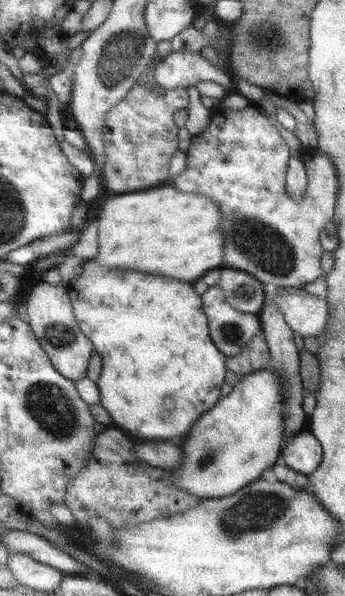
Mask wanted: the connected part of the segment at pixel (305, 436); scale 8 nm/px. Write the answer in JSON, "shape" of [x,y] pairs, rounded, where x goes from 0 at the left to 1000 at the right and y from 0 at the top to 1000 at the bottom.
{"shape":[[[872,721],[817,748],[817,765],[838,785],[899,800],[933,777],[936,752],[907,725]]]}

